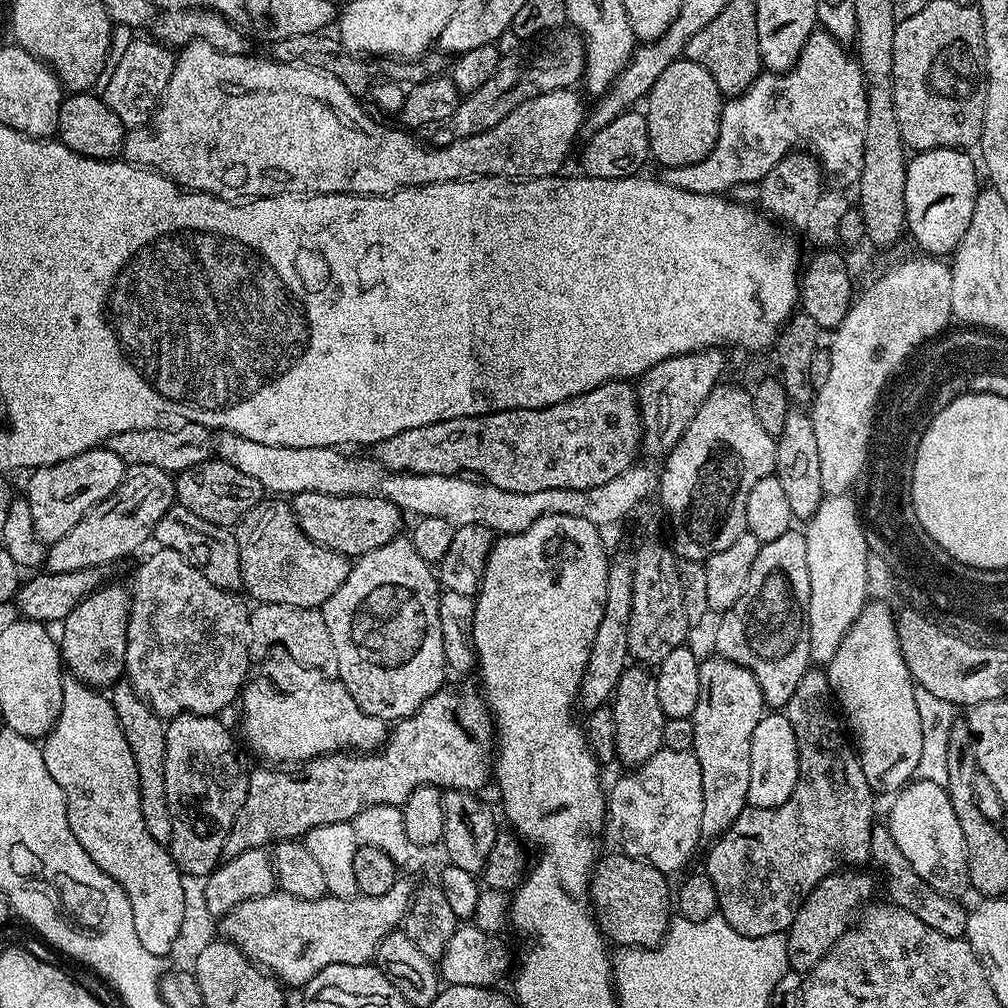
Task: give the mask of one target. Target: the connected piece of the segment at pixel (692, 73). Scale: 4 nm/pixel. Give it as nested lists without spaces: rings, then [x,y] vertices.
[[[687,58],[670,62],[670,66],[658,74],[658,82],[654,82],[646,97],[651,159],[657,160],[661,169],[694,166],[694,162],[702,162],[718,142],[720,115],[725,103],[718,82],[710,78],[701,64]]]

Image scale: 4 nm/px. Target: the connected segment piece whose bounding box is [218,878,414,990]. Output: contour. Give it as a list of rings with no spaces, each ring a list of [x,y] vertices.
[[[404,878],[396,879],[394,886],[390,886],[390,890],[386,890],[386,894],[374,894],[373,896],[361,896],[357,894],[350,898],[338,898],[337,896],[327,895],[317,900],[307,900],[306,898],[294,898],[290,894],[277,890],[272,892],[269,896],[252,898],[246,902],[242,902],[238,906],[231,908],[226,915],[219,917],[219,935],[237,944],[238,947],[248,955],[249,960],[251,960],[253,964],[259,966],[261,969],[267,970],[280,981],[281,985],[287,986],[289,989],[292,987],[296,988],[296,990],[300,990],[303,989],[306,982],[310,982],[310,978],[314,978],[314,974],[318,974],[318,970],[326,970],[326,966],[338,966],[339,964],[342,966],[358,966],[359,964],[369,963],[369,961],[375,957],[382,938],[386,938],[386,934],[397,931],[397,929],[403,925],[404,915],[408,912],[413,891],[414,884],[411,884],[408,880],[404,880]]]

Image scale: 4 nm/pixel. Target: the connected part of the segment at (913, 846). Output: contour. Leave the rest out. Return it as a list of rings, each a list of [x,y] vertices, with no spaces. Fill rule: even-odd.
[[[916,778],[895,793],[893,800],[896,801],[888,812],[886,823],[898,850],[902,850],[906,862],[914,866],[914,874],[942,894],[951,893],[951,888],[960,883],[963,885],[966,880],[966,838],[962,838],[962,826],[958,826],[954,806],[950,806],[947,788],[943,784]]]

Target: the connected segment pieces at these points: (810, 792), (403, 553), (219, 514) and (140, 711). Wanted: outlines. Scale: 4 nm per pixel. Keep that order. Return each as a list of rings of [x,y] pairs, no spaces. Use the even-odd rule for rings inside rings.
[[[812,666],[809,667],[806,674],[802,674],[802,682],[798,682],[798,687],[794,689],[794,694],[790,694],[786,715],[790,726],[794,726],[794,738],[798,742],[800,777],[794,786],[794,794],[790,794],[790,798],[786,802],[782,802],[782,806],[777,808],[753,808],[751,806],[744,808],[742,814],[738,814],[736,821],[724,833],[716,837],[714,843],[709,847],[713,848],[708,852],[706,871],[708,877],[714,882],[714,890],[718,890],[719,915],[723,916],[728,925],[734,930],[738,930],[738,934],[743,936],[787,933],[788,927],[794,922],[794,914],[798,914],[802,902],[812,893],[814,886],[818,886],[818,882],[822,882],[822,878],[826,878],[831,872],[839,872],[844,869],[852,870],[857,866],[864,866],[864,863],[867,865],[870,860],[870,834],[874,827],[874,821],[877,819],[877,817],[875,818],[877,797],[873,793],[870,782],[866,782],[866,774],[862,774],[859,755],[854,751],[845,729],[842,724],[842,729],[840,729],[840,724],[836,721],[838,712],[834,707],[832,688],[828,685],[827,671],[823,667]]]
[[[397,538],[370,550],[352,564],[350,574],[338,590],[322,606],[326,630],[334,641],[334,655],[338,658],[338,678],[346,686],[350,698],[366,714],[385,722],[405,720],[418,710],[430,694],[446,683],[446,665],[442,646],[442,626],[438,622],[438,576],[414,550],[411,539]]]
[[[213,458],[198,462],[198,466],[190,466],[186,470],[175,473],[176,500],[186,510],[198,514],[198,518],[206,518],[206,522],[214,522],[225,526],[235,526],[240,519],[254,506],[265,499],[266,493],[254,478],[242,474],[242,470],[234,470],[224,460]]]
[[[127,682],[113,684],[110,699],[114,706],[114,714],[118,714],[118,722],[122,726],[122,734],[126,734],[126,742],[130,742],[130,750],[134,754],[134,766],[138,766],[138,782],[142,798],[142,819],[146,822],[146,830],[150,830],[154,842],[165,846],[172,843],[172,805],[166,802],[166,727],[165,721],[133,690]]]

